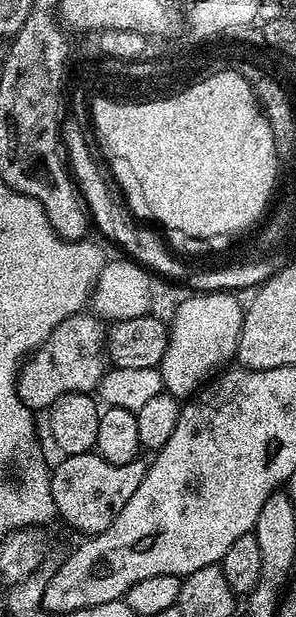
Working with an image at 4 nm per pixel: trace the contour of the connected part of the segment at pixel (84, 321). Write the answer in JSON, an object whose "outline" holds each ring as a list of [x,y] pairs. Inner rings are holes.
{"outline":[[[93,312],[67,316],[44,343],[29,354],[17,371],[17,394],[21,403],[34,412],[44,411],[67,393],[96,391],[107,371],[106,327]]]}

